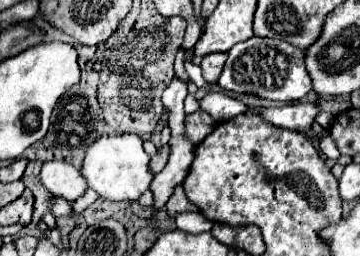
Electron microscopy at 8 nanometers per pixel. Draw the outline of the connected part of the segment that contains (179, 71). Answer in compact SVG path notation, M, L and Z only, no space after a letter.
M179 48L174 62L174 72L175 77L179 77L182 81L185 81L185 83L189 82L189 76L187 75L185 68L184 68L184 51L183 49Z

